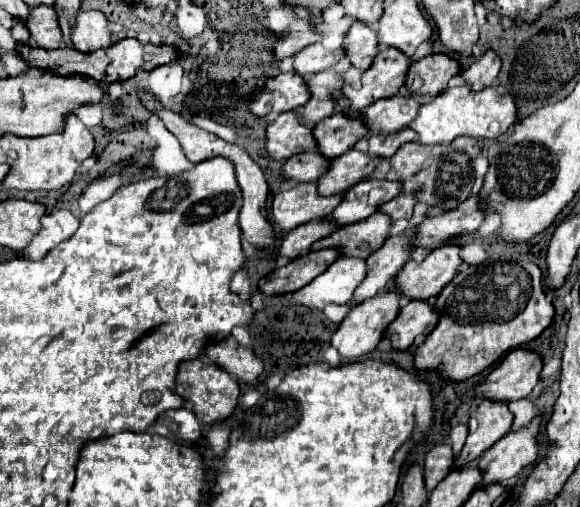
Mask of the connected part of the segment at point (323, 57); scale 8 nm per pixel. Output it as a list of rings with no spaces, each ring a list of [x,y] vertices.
[[[313,43],[313,45],[307,45],[305,49],[301,49],[299,53],[293,55],[293,71],[299,77],[307,77],[307,75],[319,73],[323,69],[329,69],[341,57],[345,57],[343,49],[327,51],[321,43]]]

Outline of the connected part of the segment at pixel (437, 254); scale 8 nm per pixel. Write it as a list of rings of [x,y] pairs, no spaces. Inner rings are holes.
[[[445,245],[431,251],[421,263],[413,259],[403,265],[403,269],[395,275],[393,287],[403,293],[403,297],[429,301],[437,297],[439,291],[457,275],[457,267],[461,265],[459,247]]]

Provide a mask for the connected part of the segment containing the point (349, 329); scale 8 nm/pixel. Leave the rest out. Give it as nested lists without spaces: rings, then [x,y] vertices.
[[[387,289],[383,291],[381,295],[373,297],[373,299],[367,299],[359,305],[355,305],[349,315],[343,319],[343,323],[337,327],[337,331],[333,333],[331,337],[331,345],[339,351],[339,355],[347,361],[355,361],[367,353],[371,353],[377,343],[381,341],[383,337],[383,331],[387,329],[387,325],[391,321],[395,321],[397,313],[399,313],[399,301],[401,301],[401,293],[395,291],[395,289]]]

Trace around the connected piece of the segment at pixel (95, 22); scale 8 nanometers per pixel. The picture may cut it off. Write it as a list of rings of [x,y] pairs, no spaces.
[[[81,11],[75,17],[75,27],[71,29],[71,43],[81,53],[91,53],[95,49],[105,49],[111,45],[107,19],[101,11]]]

